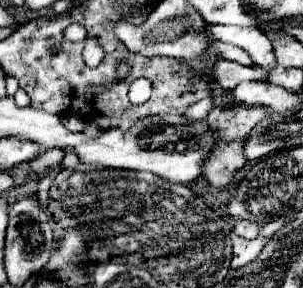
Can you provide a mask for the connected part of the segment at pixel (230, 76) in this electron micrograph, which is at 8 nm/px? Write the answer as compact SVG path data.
M221 59L211 75L211 83L213 87L223 87L223 89L235 89L241 81L247 81L247 79L261 79L265 81L267 77L267 69L261 69L261 67L243 67L239 63L233 63L233 61L225 61Z

